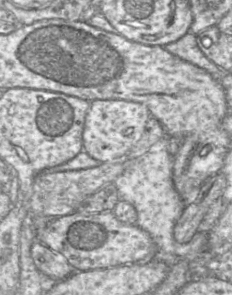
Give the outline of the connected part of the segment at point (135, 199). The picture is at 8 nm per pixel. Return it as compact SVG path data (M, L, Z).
M168 138L155 143L143 154L125 162L125 169L113 182L121 201L130 203L137 212L136 225L146 231L155 243L160 256L171 267L178 259L194 257L207 249L208 235L197 231L187 243L179 243L173 236L175 224L180 219L185 203L173 184L174 156L168 152Z

